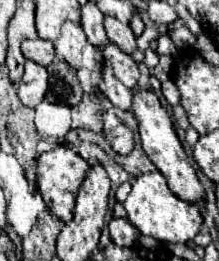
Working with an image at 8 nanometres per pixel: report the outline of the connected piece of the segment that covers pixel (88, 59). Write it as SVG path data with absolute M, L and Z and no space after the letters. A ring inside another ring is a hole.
M73 21L63 23L63 33L55 41L55 51L61 59L65 59L75 69L97 67L97 49L89 43L81 23L73 23Z

